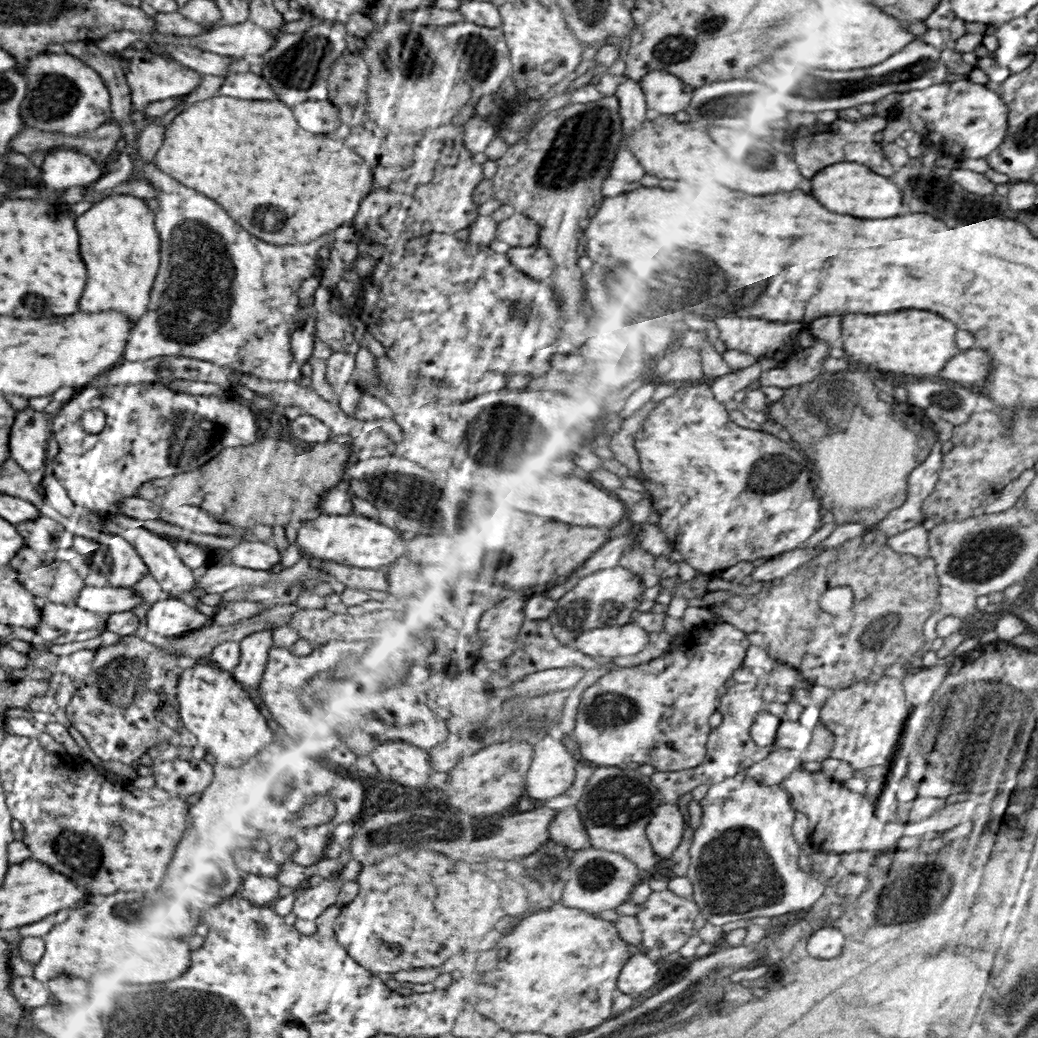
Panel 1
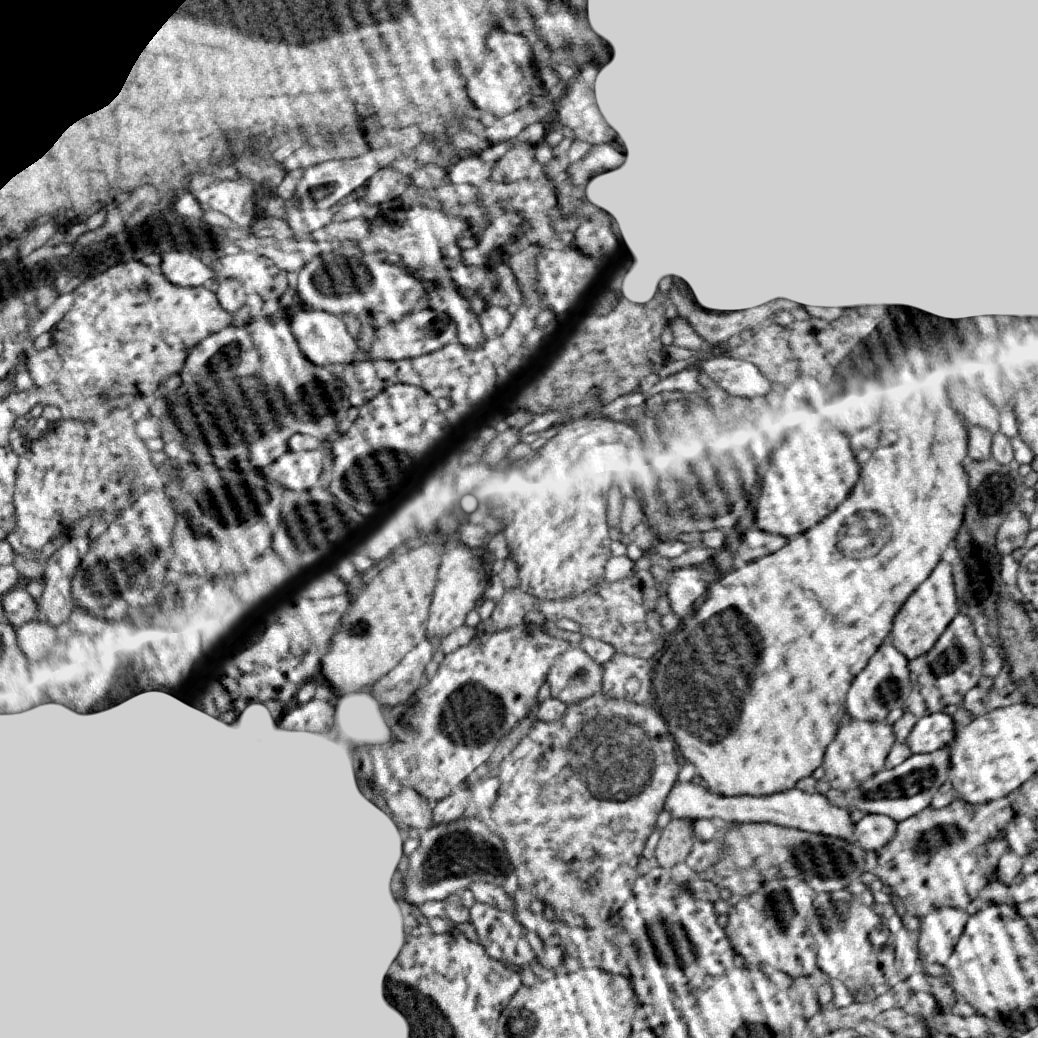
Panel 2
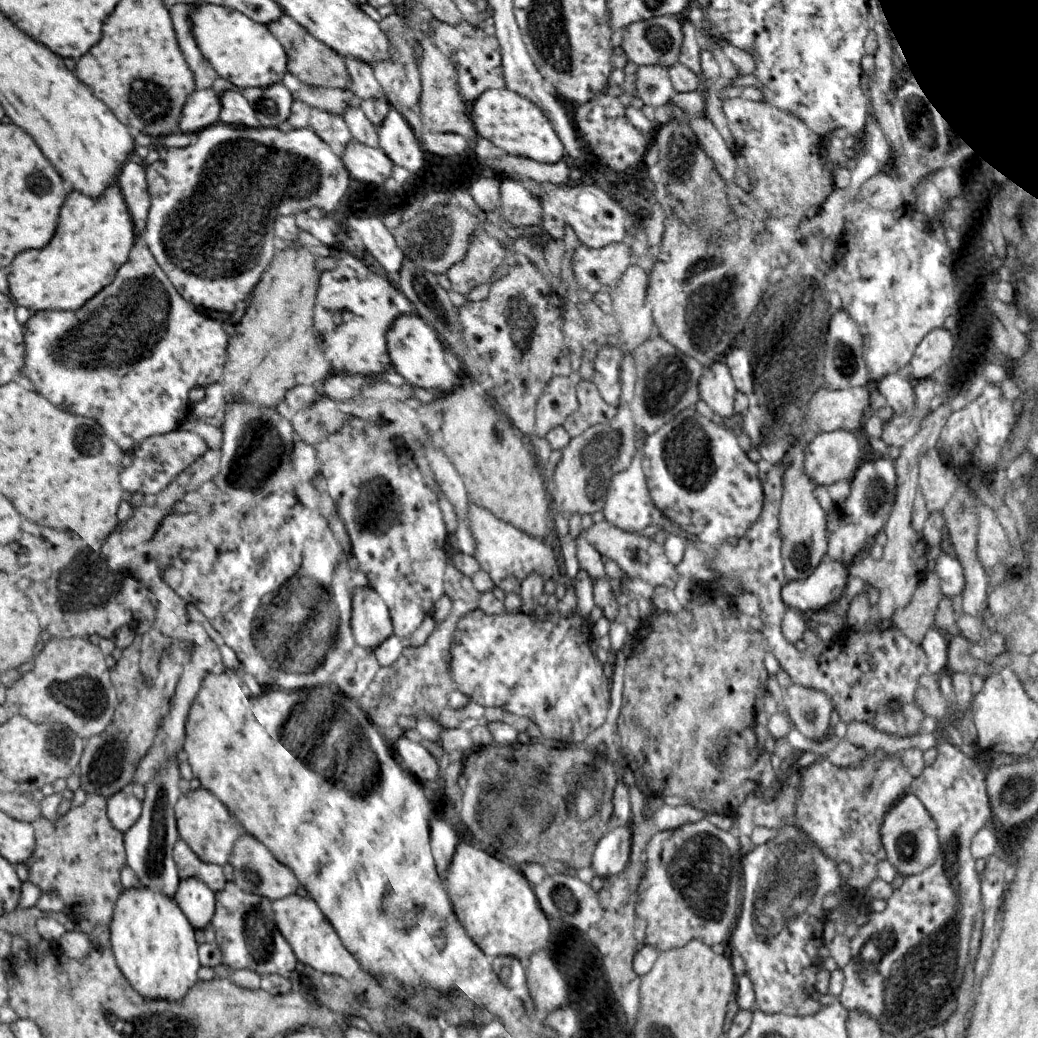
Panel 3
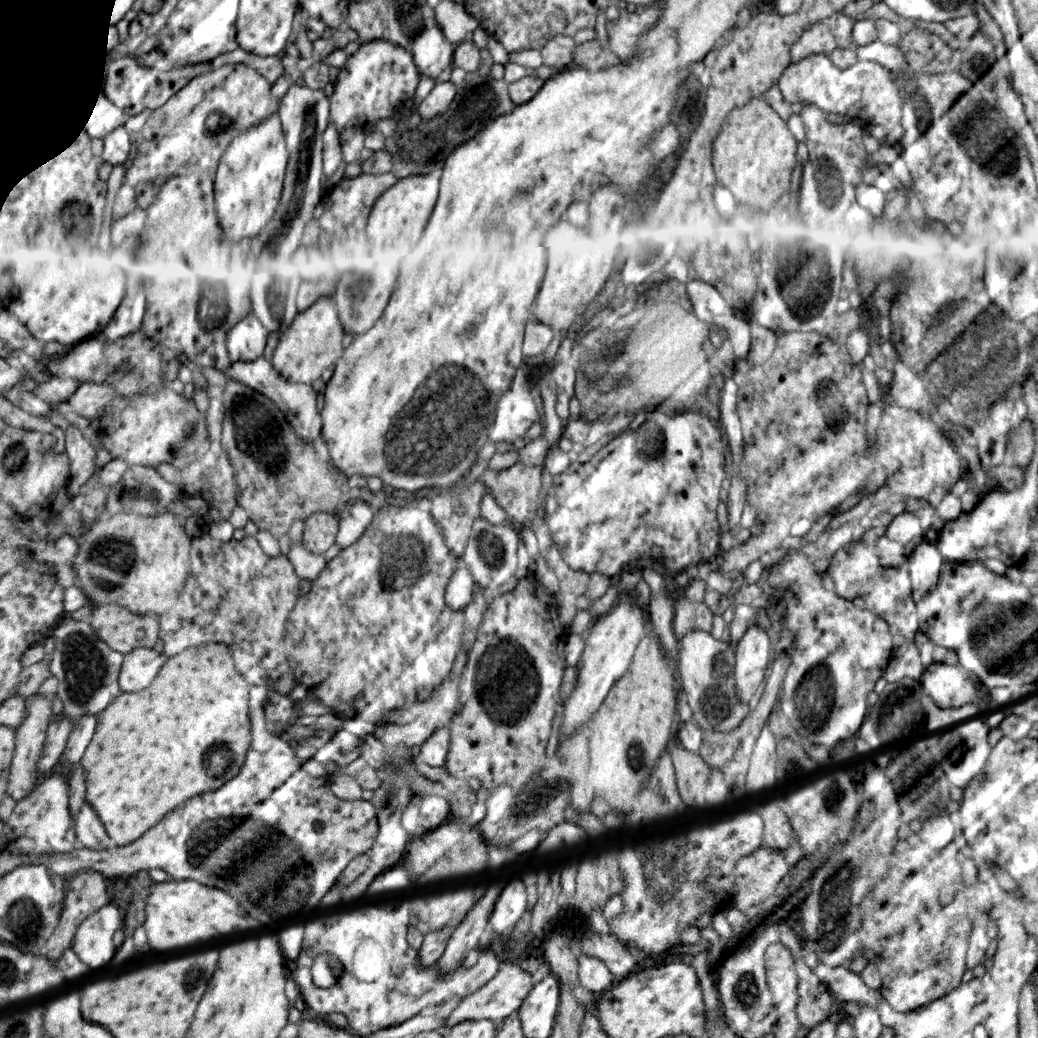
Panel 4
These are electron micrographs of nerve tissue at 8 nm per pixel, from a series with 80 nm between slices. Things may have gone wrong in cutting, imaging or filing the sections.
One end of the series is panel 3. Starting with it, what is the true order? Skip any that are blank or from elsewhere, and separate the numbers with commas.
3, 2, 4, 1

